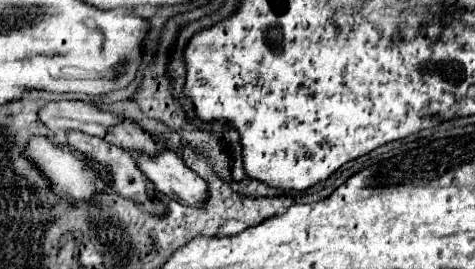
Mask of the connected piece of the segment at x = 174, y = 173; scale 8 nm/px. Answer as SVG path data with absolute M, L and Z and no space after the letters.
M160 150L154 158L132 154L138 168L154 182L156 190L182 206L204 208L208 200L208 184L190 170L172 150Z

